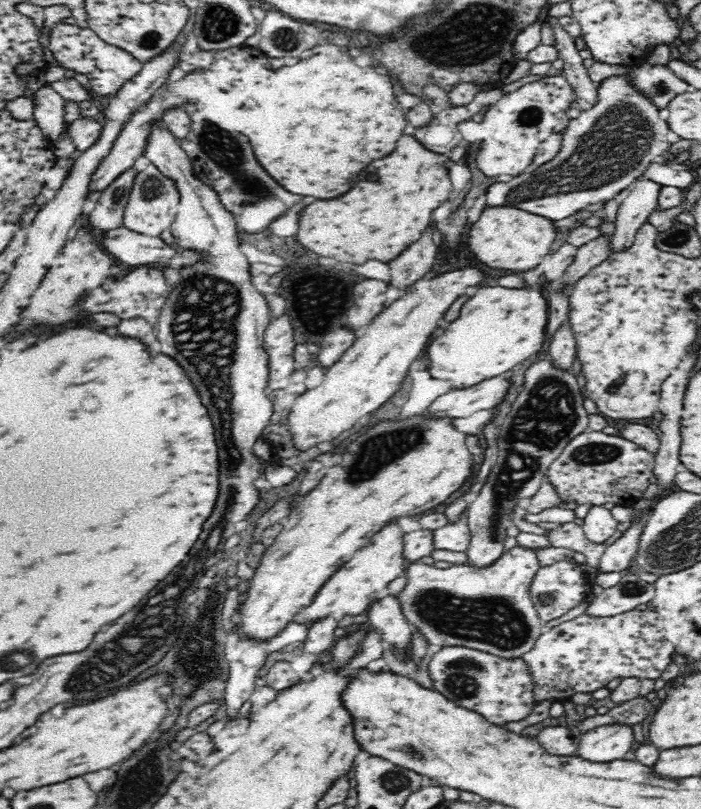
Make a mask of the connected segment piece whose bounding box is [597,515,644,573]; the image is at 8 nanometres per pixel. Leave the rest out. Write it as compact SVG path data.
M635 516L630 526L622 532L612 544L607 546L600 559L598 572L627 572L633 565L635 554L640 548L640 537L643 531L644 522L640 517Z

